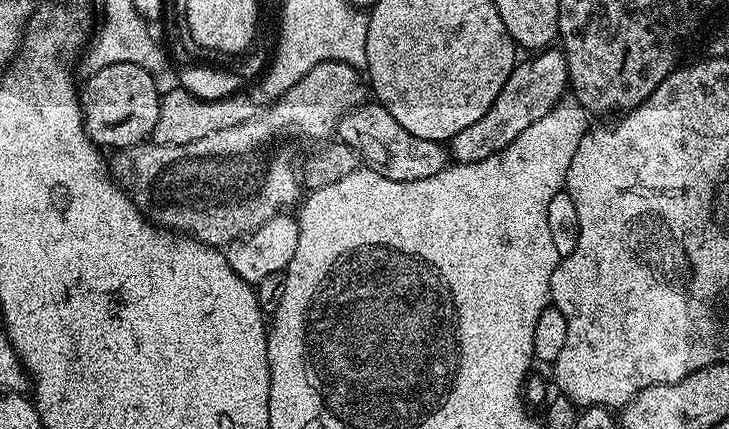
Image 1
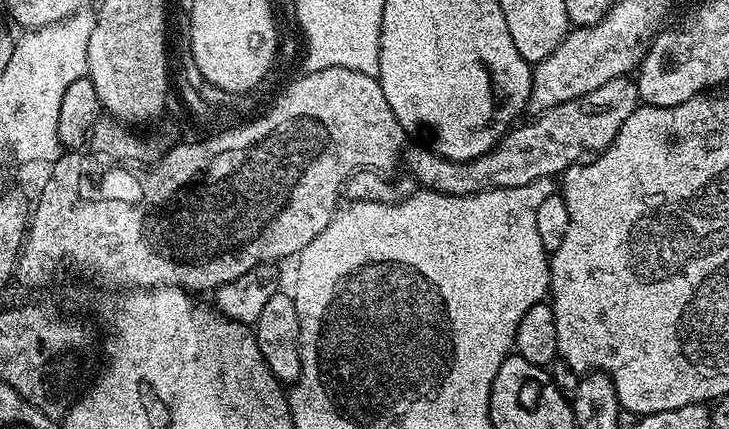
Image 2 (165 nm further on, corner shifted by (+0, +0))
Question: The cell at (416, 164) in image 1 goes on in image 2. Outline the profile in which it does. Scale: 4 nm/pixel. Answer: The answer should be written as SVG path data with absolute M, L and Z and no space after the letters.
M610 78L606 86L598 86L598 90L590 90L590 94L562 102L562 106L554 106L528 118L532 120L517 123L490 152L478 158L451 160L427 146L408 146L403 149L402 164L408 167L407 175L421 189L447 196L473 196L475 192L489 192L495 188L526 186L538 178L559 177L571 164L581 163L587 152L603 152L618 134L622 122L626 122L641 104L635 79Z

